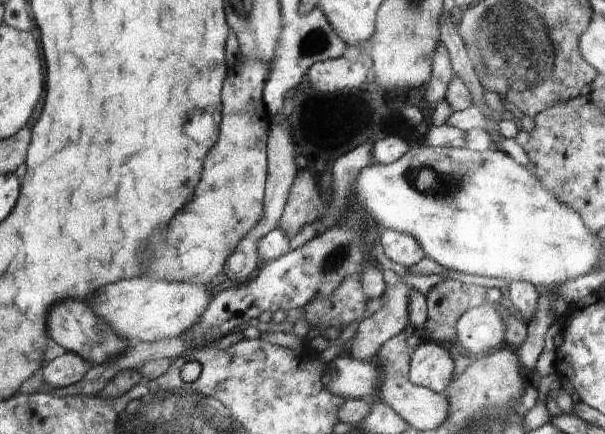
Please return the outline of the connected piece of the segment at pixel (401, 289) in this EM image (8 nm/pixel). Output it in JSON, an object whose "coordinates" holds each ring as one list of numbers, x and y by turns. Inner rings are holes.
{"coordinates":[[403,281,386,285,378,311,363,319,350,347,351,357,360,361,375,360,380,347,392,337,410,331,408,295,413,287]]}

